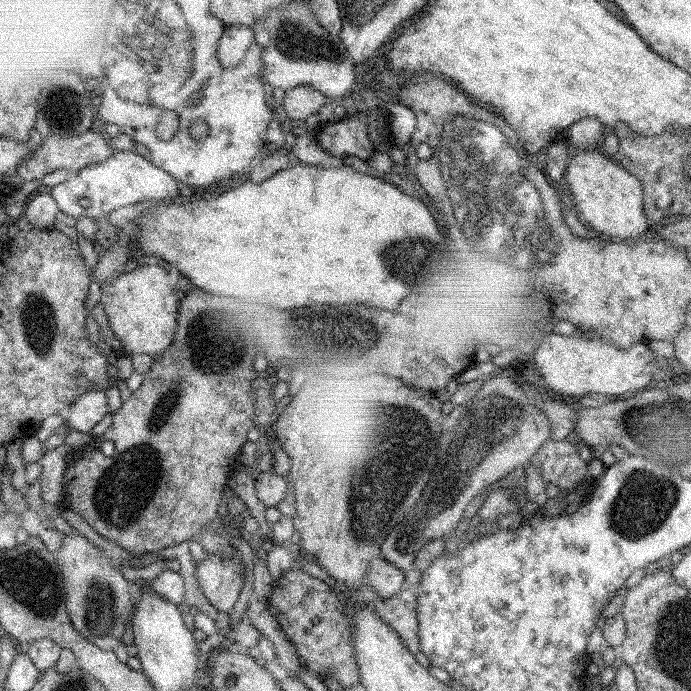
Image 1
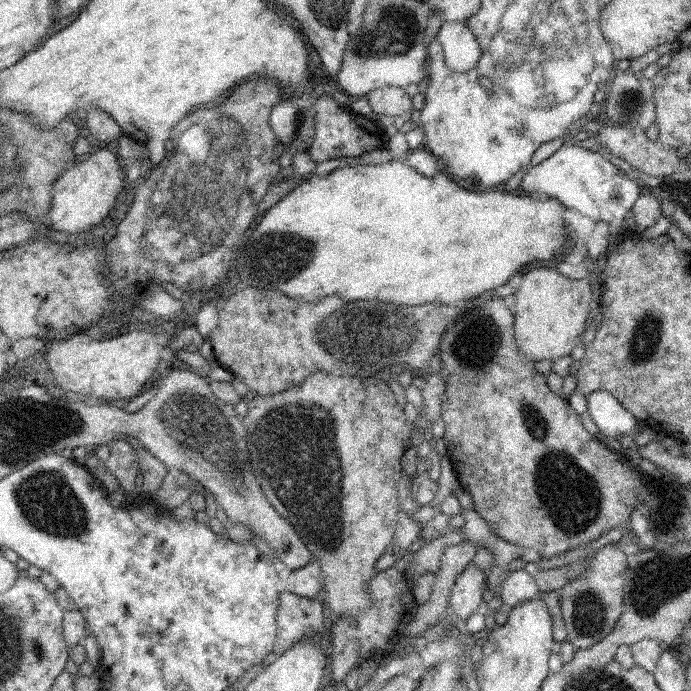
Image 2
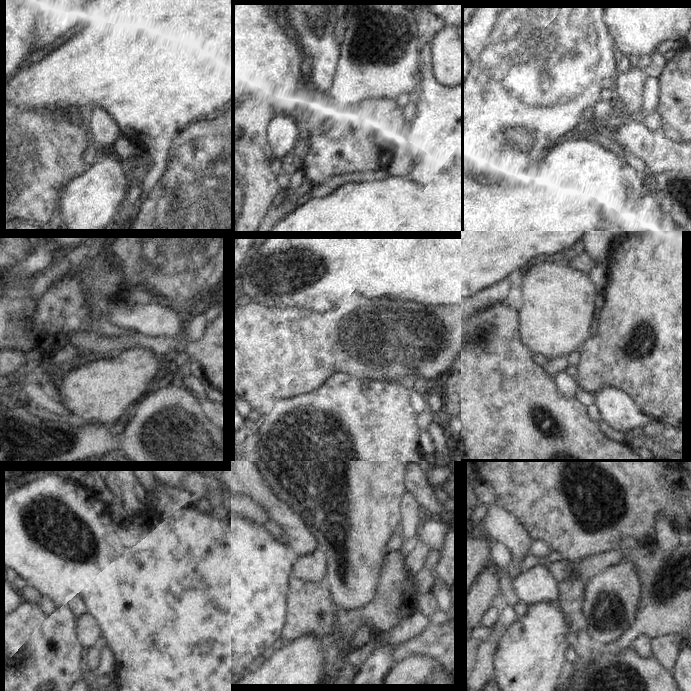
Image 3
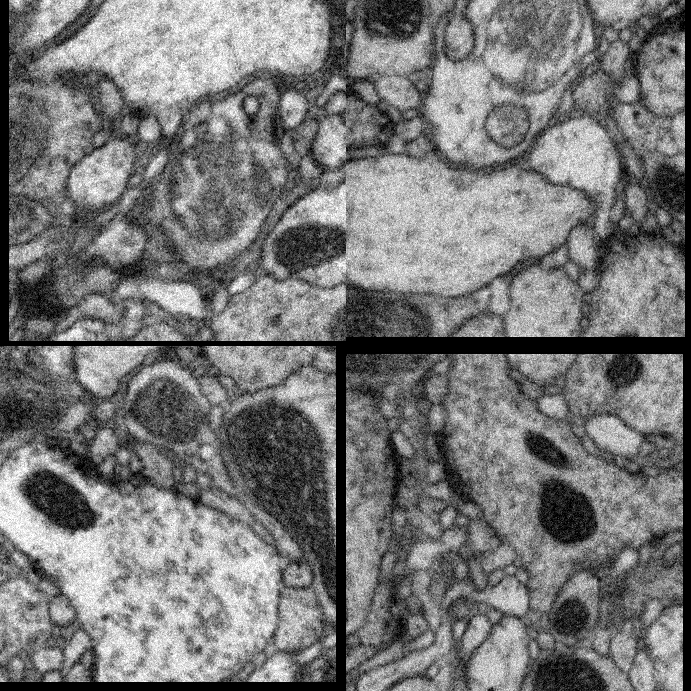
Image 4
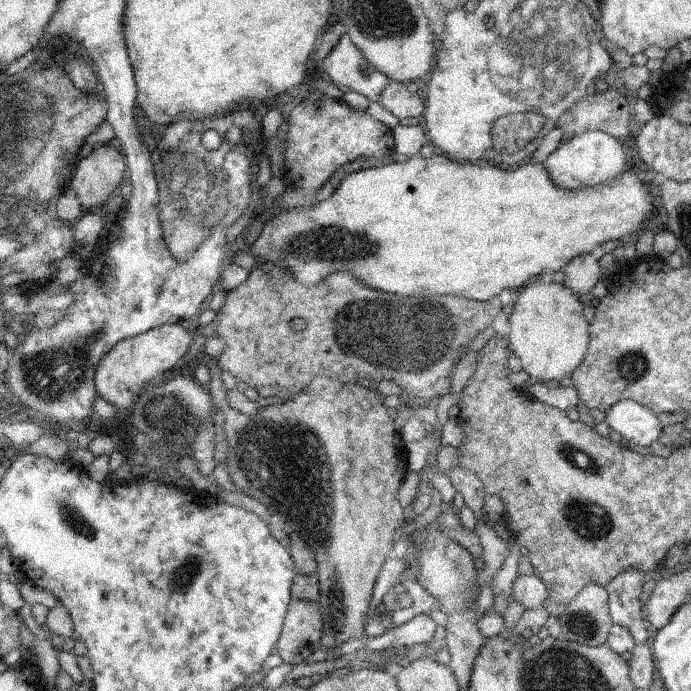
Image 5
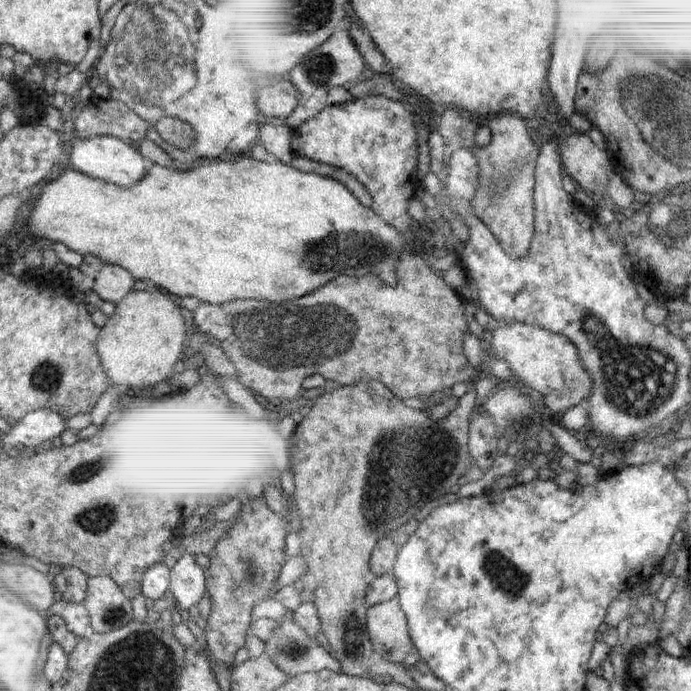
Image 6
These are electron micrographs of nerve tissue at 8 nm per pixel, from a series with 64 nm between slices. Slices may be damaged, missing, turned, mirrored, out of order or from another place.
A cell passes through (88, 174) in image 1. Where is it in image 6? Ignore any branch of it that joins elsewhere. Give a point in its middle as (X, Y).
(107, 159)

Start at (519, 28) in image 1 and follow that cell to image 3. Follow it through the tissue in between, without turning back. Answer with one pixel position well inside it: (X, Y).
(160, 51)

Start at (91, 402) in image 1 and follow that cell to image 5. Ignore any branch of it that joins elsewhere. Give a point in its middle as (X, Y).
(635, 424)

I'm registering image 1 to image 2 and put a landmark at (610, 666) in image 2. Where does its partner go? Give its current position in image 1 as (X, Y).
(80, 666)

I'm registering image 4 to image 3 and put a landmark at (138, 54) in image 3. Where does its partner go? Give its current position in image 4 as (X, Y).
(149, 34)

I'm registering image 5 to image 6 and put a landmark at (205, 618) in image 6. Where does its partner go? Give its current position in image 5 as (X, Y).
(484, 621)

